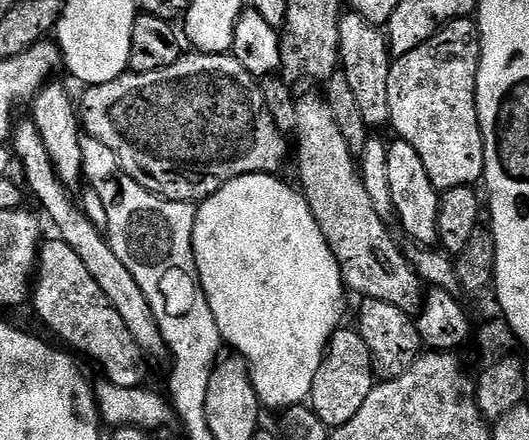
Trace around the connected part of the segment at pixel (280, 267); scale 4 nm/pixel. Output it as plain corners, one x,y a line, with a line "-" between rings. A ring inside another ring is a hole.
278,174
273,175
246,175
229,181
217,193
213,193
207,199
198,204
193,225
193,253
199,270
199,280
207,294
209,309
213,309
213,317
217,321
217,329
223,334
224,344
230,350
239,352
247,360
247,366
251,369
251,380
255,386
255,392
260,404
264,408
279,407
286,409
306,404
311,397
313,389
313,377
317,377
317,369
323,360
323,353
327,349
327,340
334,331
340,330
343,319
343,295
345,296
345,284
343,274
339,268
337,257
333,249
325,239
325,233
321,231
321,225
317,223
311,206
307,203
307,197
302,190
290,187
279,180

